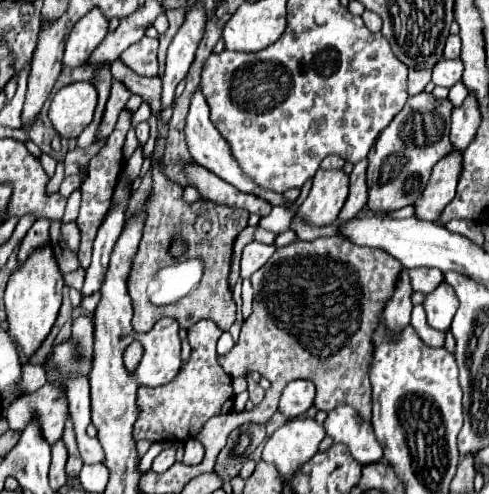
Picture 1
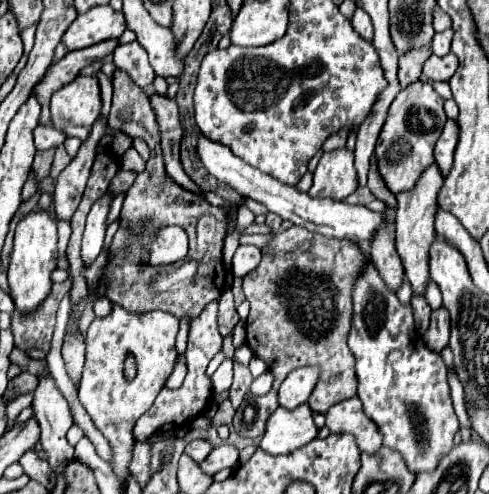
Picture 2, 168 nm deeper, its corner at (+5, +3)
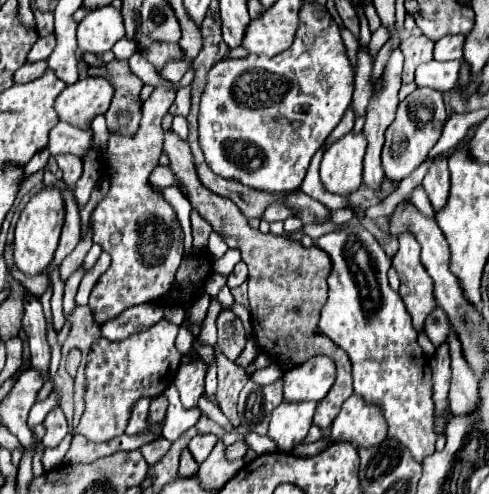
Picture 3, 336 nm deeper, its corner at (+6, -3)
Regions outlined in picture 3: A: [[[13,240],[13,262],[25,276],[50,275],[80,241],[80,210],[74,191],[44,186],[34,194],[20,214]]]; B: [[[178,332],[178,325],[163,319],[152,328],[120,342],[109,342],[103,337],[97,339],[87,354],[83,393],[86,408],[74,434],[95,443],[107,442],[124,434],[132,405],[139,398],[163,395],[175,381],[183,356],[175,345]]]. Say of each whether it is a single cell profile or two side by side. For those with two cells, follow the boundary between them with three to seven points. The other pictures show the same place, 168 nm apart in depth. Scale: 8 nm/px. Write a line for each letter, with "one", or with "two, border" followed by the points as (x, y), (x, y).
A: two, border (62, 191), (64, 221), (52, 260), (42, 272)
B: one

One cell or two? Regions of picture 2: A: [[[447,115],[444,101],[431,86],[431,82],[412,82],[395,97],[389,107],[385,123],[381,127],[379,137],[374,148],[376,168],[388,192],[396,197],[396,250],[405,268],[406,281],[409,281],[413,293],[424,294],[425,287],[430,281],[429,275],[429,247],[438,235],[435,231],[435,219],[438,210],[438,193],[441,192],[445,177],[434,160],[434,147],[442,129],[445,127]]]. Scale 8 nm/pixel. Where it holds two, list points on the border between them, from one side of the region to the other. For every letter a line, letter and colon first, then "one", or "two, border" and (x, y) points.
A: two, border (434, 163), (419, 176), (413, 187), (401, 191), (396, 197)

